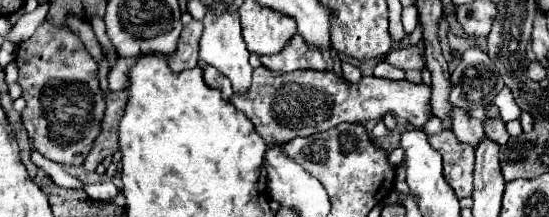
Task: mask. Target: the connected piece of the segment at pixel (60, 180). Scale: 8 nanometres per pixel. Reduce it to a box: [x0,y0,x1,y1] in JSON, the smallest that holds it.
[33,152,85,188]

